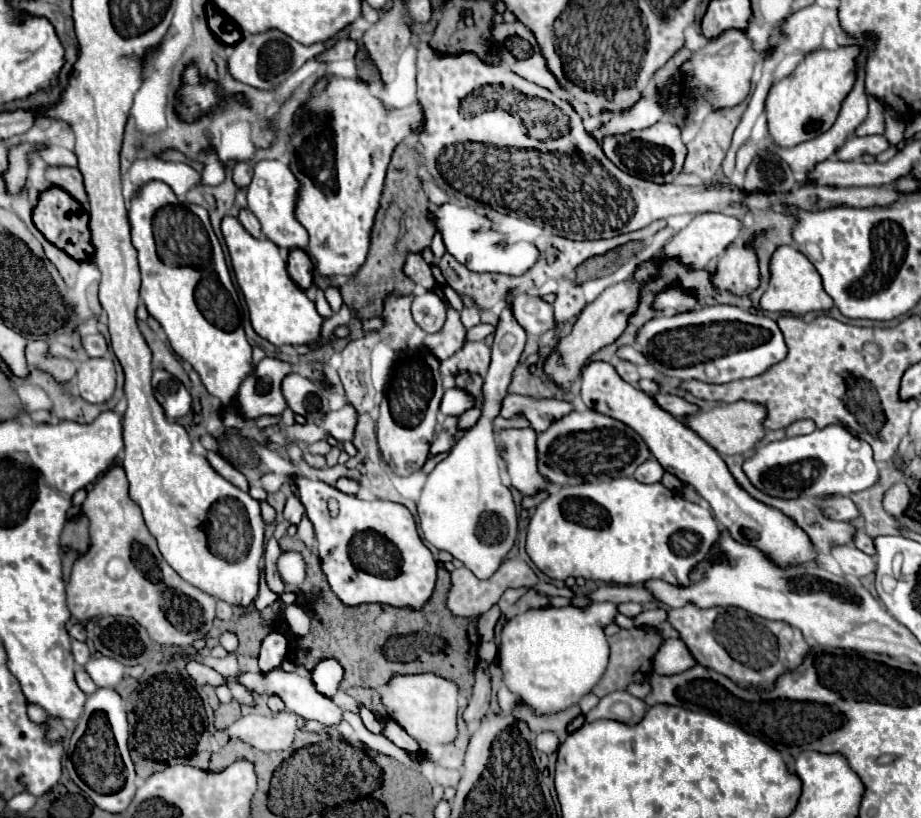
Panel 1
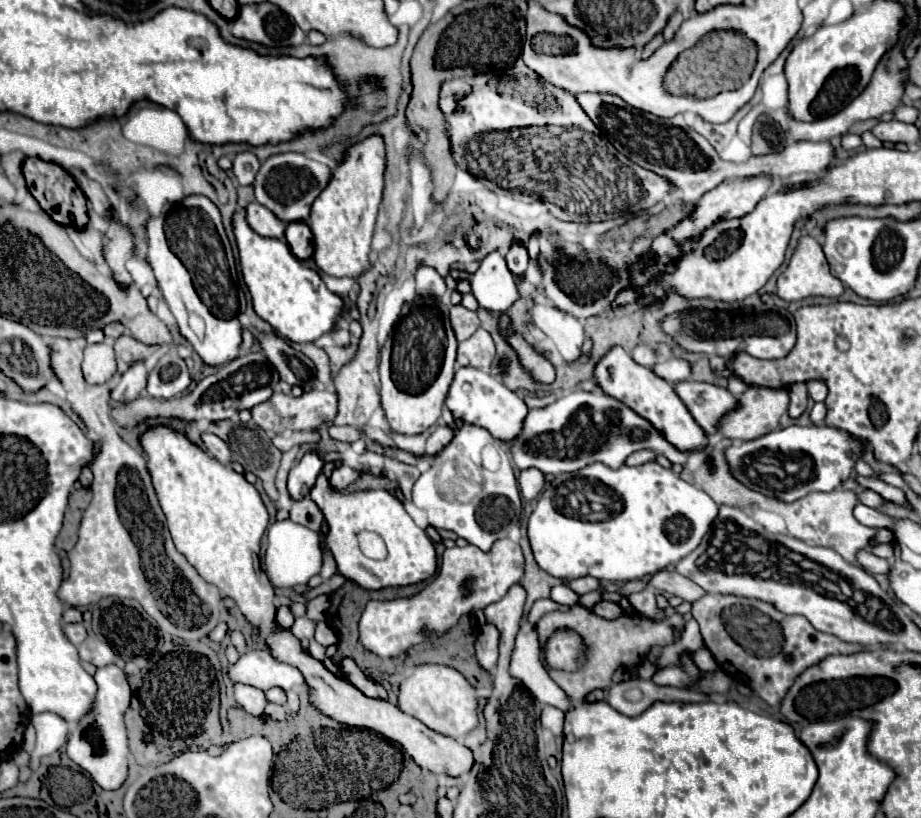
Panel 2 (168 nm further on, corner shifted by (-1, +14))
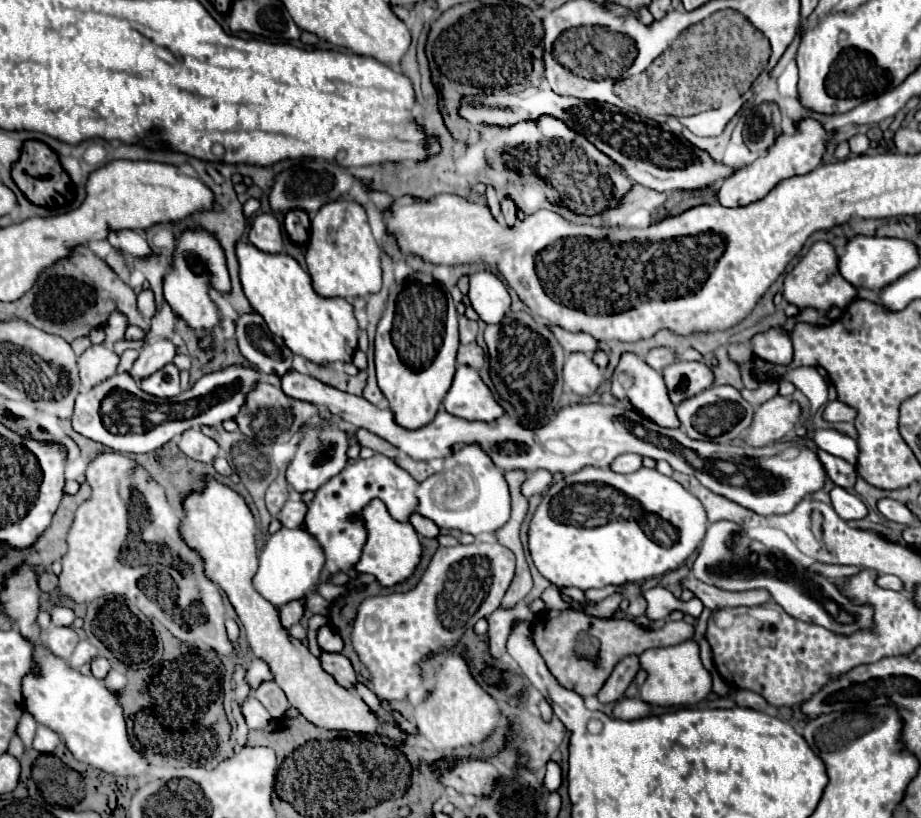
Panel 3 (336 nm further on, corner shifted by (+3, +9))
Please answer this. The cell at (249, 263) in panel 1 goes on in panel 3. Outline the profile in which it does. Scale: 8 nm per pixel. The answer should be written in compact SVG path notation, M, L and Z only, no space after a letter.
M238 241L238 263L240 263L240 281L242 289L256 313L260 313L268 329L282 337L288 349L296 355L302 355L318 365L332 361L350 361L354 349L358 347L358 323L354 319L352 305L342 297L322 297L314 291L310 275L298 265L298 261L286 253L262 253L250 243Z

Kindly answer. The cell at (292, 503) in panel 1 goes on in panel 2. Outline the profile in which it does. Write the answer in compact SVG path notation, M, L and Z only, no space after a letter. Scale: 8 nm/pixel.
M308 450L302 460L298 460L288 474L288 492L294 500L300 500L310 494L316 478L324 468L324 458L318 450Z

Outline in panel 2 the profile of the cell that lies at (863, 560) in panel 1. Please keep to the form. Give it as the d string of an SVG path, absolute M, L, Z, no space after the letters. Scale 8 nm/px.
M862 550L858 552L858 564L868 572L868 574L888 574L892 564L888 560L882 560L874 554L870 554L870 550Z

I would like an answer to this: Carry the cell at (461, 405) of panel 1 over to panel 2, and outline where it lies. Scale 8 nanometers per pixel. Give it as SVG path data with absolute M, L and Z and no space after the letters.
M464 366L464 368L456 370L454 382L452 382L448 398L446 398L446 406L450 408L450 412L454 414L456 420L482 426L494 438L498 438L502 442L518 436L518 432L522 430L522 420L526 418L526 412L528 412L524 400L516 392L508 390L498 378L490 376L488 372L482 372L472 366Z

